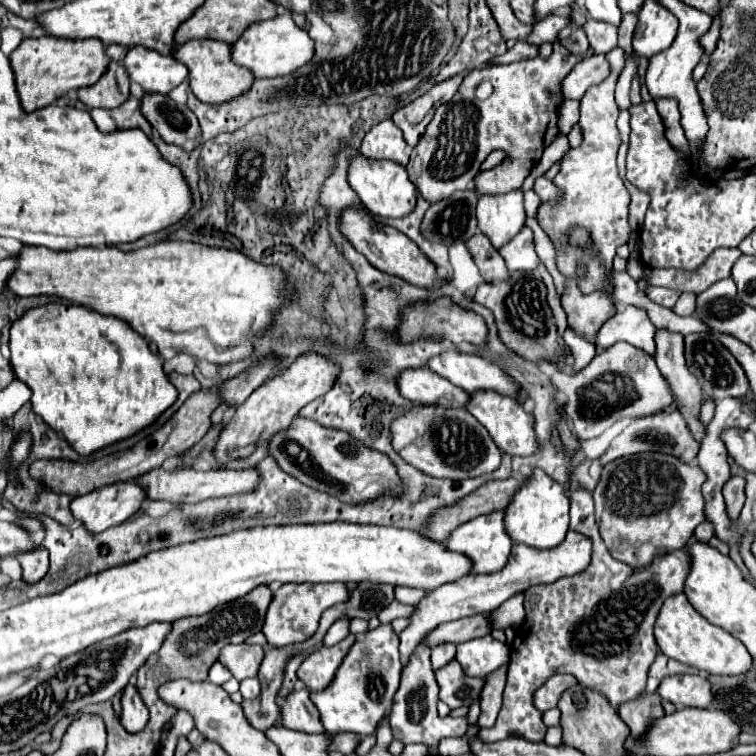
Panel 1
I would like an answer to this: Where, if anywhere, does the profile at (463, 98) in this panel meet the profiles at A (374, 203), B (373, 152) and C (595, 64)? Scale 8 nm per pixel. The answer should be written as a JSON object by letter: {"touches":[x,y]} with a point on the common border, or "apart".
{"A":{"touches":[411,180]},"B":{"touches":[409,156]},"C":{"touches":[565,76]}}

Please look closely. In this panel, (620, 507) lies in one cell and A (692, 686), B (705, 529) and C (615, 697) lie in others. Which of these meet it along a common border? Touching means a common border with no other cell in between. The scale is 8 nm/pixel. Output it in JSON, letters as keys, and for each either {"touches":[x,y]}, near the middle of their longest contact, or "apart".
{"A":"apart","B":{"touches":[696,528]},"C":{"touches":[616,558]}}

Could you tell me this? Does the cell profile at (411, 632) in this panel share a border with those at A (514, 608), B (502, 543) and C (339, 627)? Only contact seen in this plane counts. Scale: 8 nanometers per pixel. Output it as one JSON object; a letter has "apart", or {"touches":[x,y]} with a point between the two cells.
{"A":{"touches":[506,601]},"B":{"touches":[500,568]},"C":"apart"}

